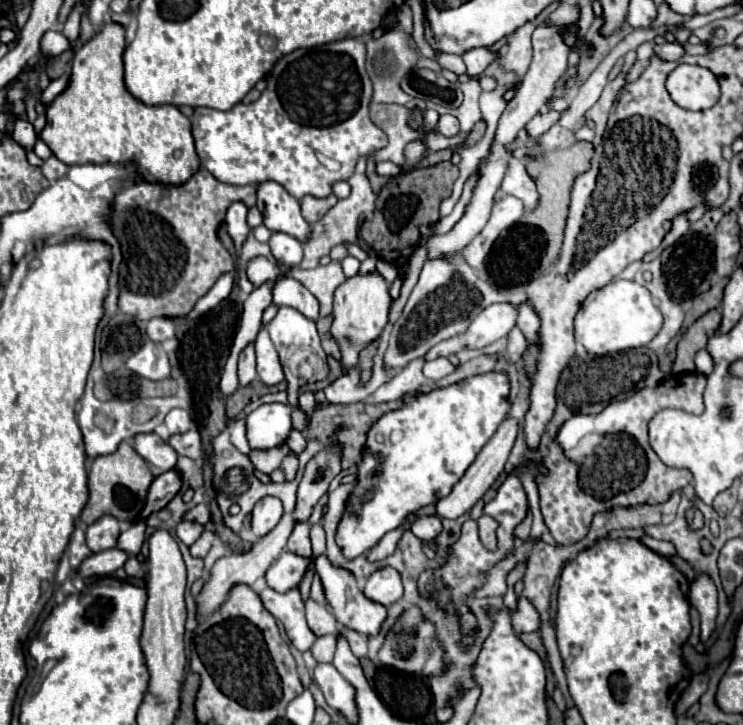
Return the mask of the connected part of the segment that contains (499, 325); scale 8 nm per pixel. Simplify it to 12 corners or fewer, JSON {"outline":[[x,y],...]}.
{"outline":[[517,307],[483,309],[463,335],[437,343],[425,359],[483,349],[515,327]]}

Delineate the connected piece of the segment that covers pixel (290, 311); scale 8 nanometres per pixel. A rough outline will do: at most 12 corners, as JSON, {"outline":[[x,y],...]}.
{"outline":[[281,307],[267,325],[287,401],[329,375],[315,321]]}

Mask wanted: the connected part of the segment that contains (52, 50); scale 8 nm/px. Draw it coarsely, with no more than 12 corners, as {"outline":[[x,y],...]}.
{"outline":[[47,31],[41,39],[41,53],[57,57],[69,49],[59,31]]}

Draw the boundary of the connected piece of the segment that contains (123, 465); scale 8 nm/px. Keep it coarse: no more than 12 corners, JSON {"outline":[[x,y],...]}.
{"outline":[[131,443],[97,457],[81,519],[135,523],[153,473]]}

